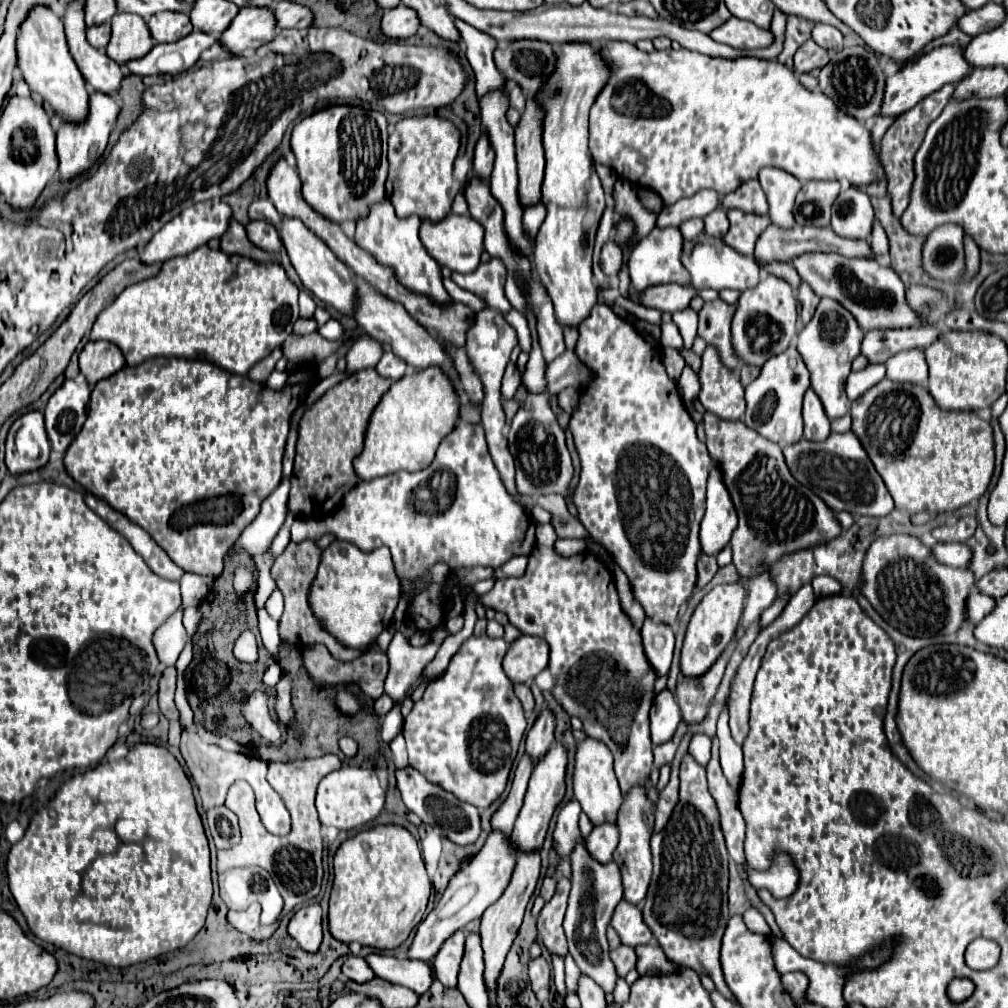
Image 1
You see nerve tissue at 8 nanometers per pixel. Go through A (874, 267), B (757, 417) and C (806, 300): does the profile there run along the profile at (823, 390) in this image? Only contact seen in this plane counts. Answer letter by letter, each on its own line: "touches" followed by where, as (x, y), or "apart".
A: touches (847, 311)
B: touches (803, 363)
C: touches (812, 315)

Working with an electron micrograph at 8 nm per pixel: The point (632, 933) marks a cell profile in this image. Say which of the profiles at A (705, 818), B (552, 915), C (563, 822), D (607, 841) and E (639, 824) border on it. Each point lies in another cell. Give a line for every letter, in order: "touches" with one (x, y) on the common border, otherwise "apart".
A: touches (647, 924)
B: apart
C: apart
D: apart
E: touches (629, 901)

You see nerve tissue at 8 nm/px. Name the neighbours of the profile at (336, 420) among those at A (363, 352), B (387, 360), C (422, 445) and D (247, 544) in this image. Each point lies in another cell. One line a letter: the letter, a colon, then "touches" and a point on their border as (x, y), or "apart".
A: touches (362, 369)
B: touches (382, 375)
C: touches (365, 432)
D: touches (283, 523)

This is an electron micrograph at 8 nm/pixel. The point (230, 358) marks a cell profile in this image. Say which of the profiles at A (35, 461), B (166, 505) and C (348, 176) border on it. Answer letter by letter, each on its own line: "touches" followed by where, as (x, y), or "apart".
A: apart
B: touches (189, 359)
C: apart

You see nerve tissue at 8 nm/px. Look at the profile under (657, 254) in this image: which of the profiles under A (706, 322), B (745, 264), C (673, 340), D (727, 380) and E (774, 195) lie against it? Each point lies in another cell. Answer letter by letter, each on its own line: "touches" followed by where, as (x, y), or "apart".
A: apart
B: touches (683, 264)
C: apart
D: apart
E: apart

